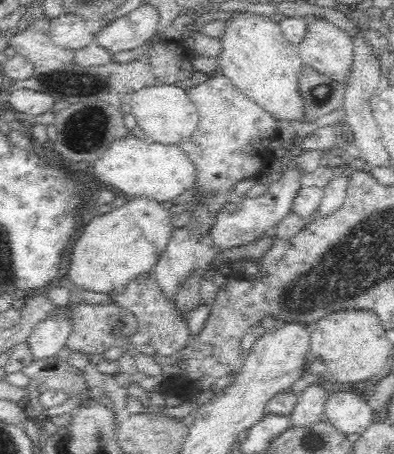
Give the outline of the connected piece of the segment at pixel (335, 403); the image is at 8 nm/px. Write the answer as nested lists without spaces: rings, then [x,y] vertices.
[[[340,390],[328,396],[324,412],[328,422],[344,436],[361,435],[375,418],[372,408],[362,397],[350,391]]]

